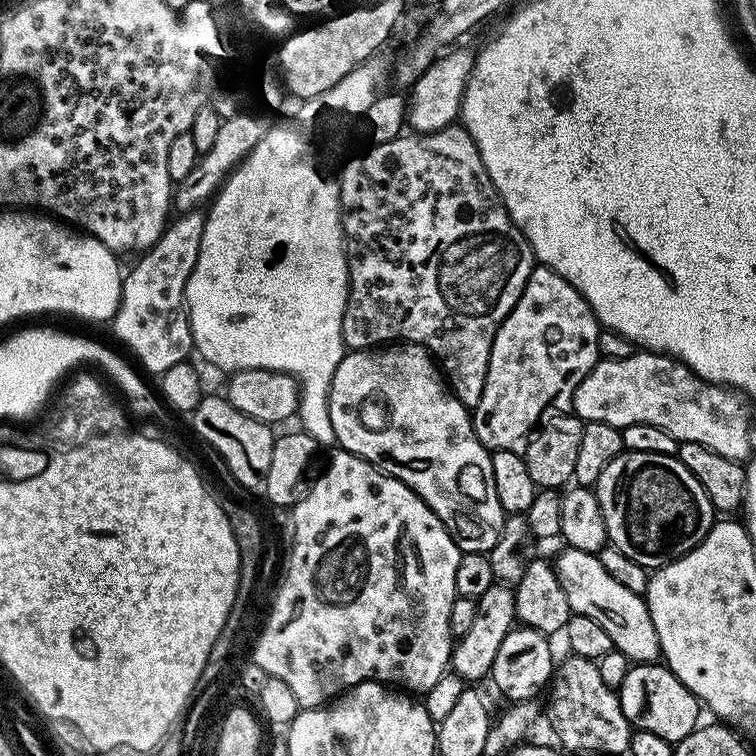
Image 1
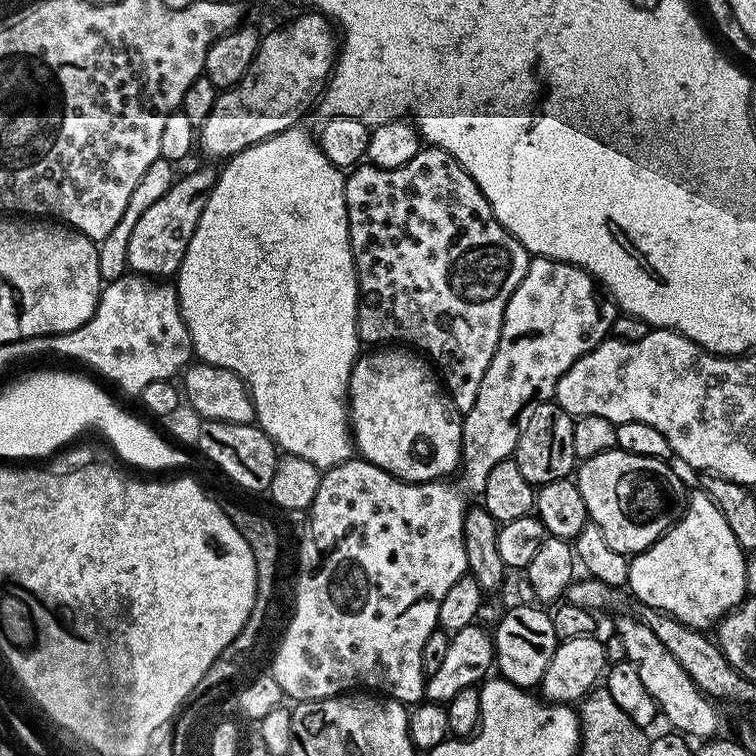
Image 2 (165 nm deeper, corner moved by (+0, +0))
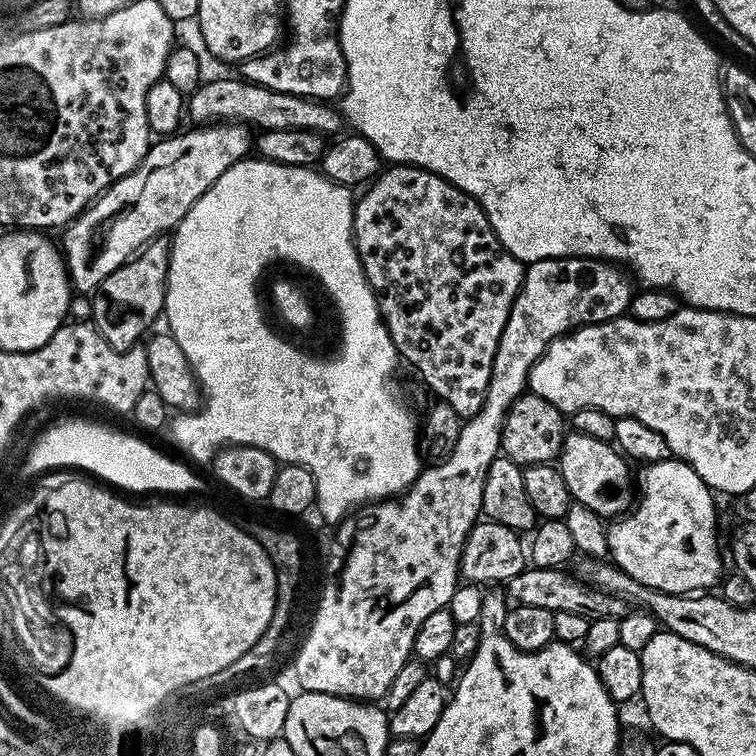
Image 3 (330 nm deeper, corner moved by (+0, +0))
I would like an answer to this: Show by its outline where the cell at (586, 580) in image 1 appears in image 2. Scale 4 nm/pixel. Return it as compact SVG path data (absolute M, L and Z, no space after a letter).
M635 615L623 616L619 617L621 620L614 628L615 635L620 636L625 647L627 663L633 664L638 670L638 678L642 678L642 686L650 690L663 719L665 716L672 723L669 725L685 737L715 737L719 733L716 731L720 728L720 716L716 713L717 705L700 692L696 683L690 678L690 674L686 674L686 670L682 670L682 666L674 662L674 654L670 654L670 650L666 650L666 646L662 646L662 642L654 638L654 630L650 630L650 626L643 624Z

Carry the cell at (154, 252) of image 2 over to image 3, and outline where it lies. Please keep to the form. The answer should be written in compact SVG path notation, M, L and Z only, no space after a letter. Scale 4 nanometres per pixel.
M156 237L131 260L104 279L93 292L92 322L106 342L120 352L135 347L142 334L164 311L165 286L168 282L171 241Z

